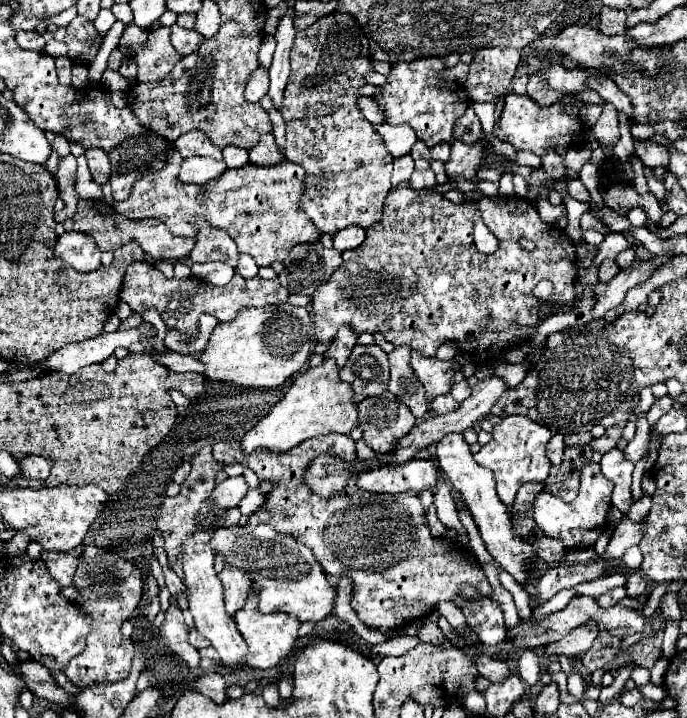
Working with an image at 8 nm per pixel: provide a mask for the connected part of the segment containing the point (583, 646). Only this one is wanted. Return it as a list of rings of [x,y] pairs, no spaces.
[[[594,621],[574,629],[570,635],[566,635],[564,639],[556,641],[556,643],[548,643],[544,647],[544,655],[552,657],[552,655],[566,655],[566,657],[578,657],[582,655],[586,649],[592,647],[592,641],[598,635],[598,627]]]

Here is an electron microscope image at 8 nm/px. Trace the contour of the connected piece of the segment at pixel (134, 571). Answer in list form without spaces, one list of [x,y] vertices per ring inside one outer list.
[[[86,547],[84,555],[80,557],[78,571],[74,581],[80,591],[78,605],[80,609],[88,611],[94,619],[92,631],[88,635],[88,645],[84,653],[74,657],[64,673],[68,679],[78,687],[90,687],[102,681],[122,681],[130,675],[132,659],[134,659],[134,643],[128,637],[122,637],[120,625],[134,613],[138,601],[142,597],[142,575],[136,565],[122,561],[118,555],[100,549],[100,547]]]

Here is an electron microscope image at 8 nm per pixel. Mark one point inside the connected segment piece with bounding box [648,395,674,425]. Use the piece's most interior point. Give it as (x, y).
(661, 406)

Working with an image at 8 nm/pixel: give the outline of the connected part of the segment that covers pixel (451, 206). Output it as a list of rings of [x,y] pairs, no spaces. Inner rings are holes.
[[[406,183],[394,187],[384,201],[382,221],[366,231],[366,241],[358,249],[342,253],[342,267],[334,271],[332,279],[316,289],[312,295],[316,339],[320,343],[332,341],[340,325],[354,325],[358,333],[380,331],[392,345],[410,345],[426,357],[432,357],[436,349],[446,341],[460,343],[460,353],[474,357],[476,363],[496,361],[502,351],[522,337],[520,331],[536,327],[540,323],[538,307],[540,299],[532,295],[534,285],[542,279],[554,283],[554,297],[544,301],[550,307],[572,307],[576,301],[576,243],[564,233],[564,229],[544,223],[532,201],[522,197],[500,197],[498,201],[482,199],[468,203],[452,203],[432,189],[414,191]],[[480,209],[484,223],[498,237],[500,245],[492,255],[478,253],[472,239],[472,215]],[[520,239],[532,239],[536,249],[526,253],[520,249]]]

